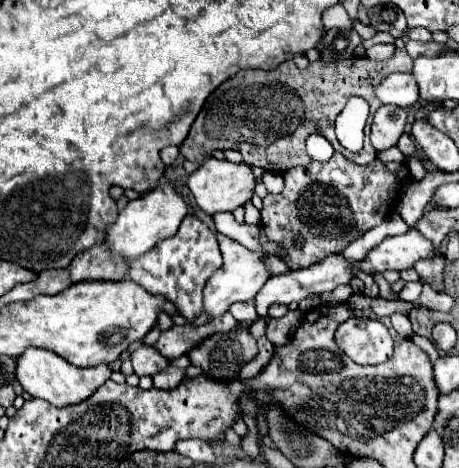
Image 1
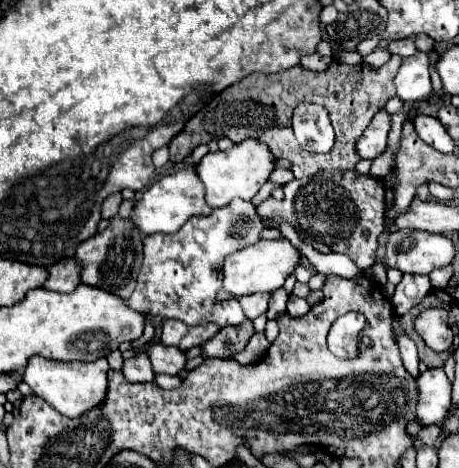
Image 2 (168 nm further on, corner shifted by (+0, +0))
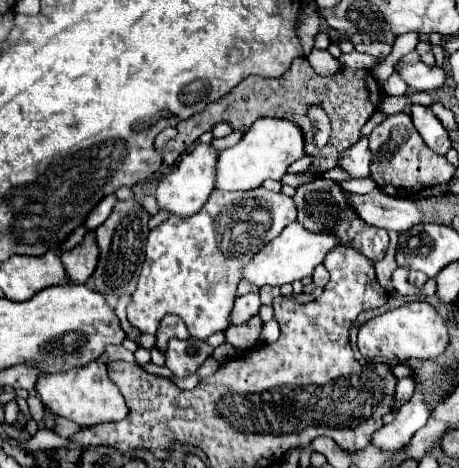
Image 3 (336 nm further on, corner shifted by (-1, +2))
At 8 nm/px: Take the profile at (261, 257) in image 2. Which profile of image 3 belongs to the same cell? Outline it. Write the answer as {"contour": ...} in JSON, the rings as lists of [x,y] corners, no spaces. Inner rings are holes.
{"contour":[[[291,223],[283,229],[281,235],[277,235],[271,243],[267,243],[249,263],[243,267],[243,277],[257,287],[263,285],[283,285],[301,281],[305,277],[313,275],[313,269],[321,265],[327,257],[327,253],[337,247],[339,241],[333,237],[333,233],[309,233],[301,223]]]}

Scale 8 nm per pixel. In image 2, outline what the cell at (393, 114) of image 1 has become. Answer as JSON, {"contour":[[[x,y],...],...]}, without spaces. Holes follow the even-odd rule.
{"contour":[[[378,111],[364,131],[364,135],[356,143],[356,151],[362,159],[376,159],[384,147],[386,147],[386,137],[390,131],[390,115],[388,111]]]}

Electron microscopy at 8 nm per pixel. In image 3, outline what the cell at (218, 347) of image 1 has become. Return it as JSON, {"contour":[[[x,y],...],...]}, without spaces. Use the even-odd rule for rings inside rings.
{"contour":[[[255,315],[255,317],[251,317],[243,325],[229,327],[225,331],[225,341],[231,343],[235,349],[251,349],[259,341],[261,327],[263,327],[263,323],[261,323],[259,315]]]}

